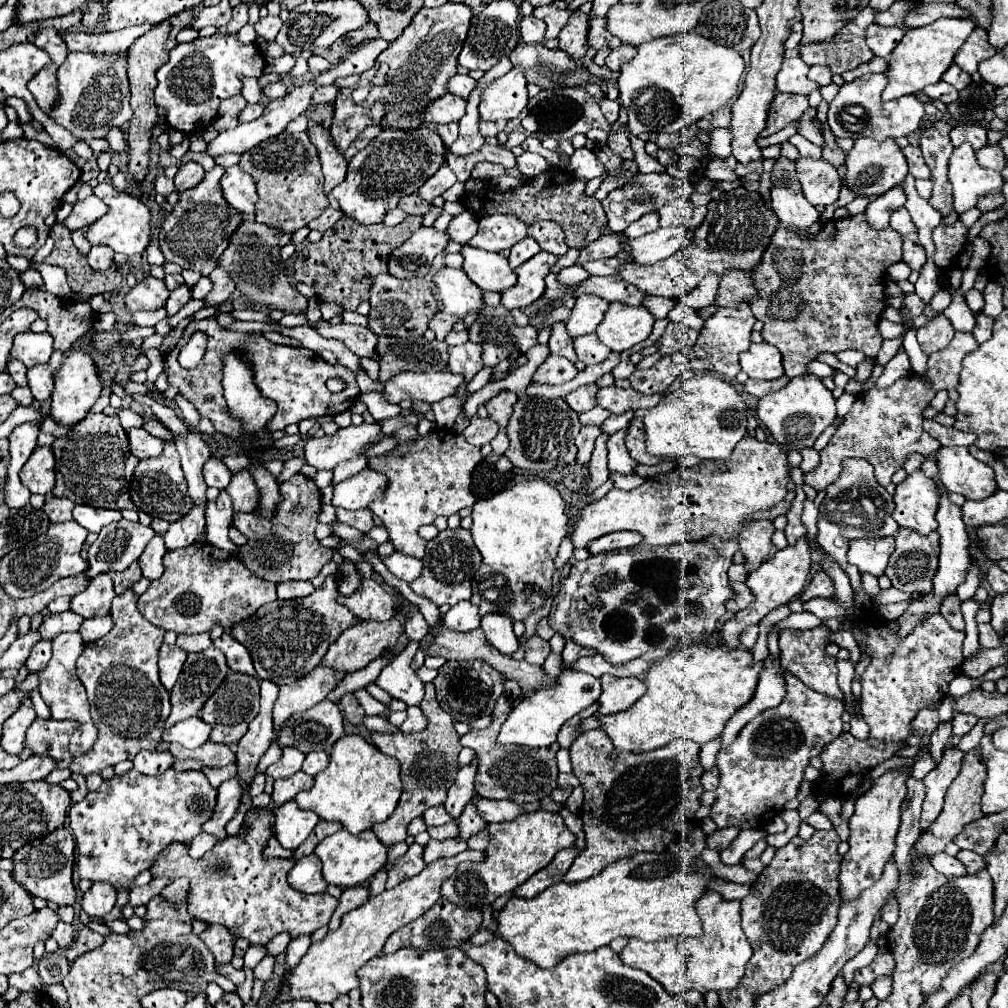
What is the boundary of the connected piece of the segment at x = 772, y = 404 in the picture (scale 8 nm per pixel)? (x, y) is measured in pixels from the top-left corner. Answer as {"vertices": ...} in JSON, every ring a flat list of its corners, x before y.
{"vertices":[[816,375,792,377,780,391,768,393,758,403,758,419,768,427,774,441,784,449,800,451,802,447,812,447,818,435,836,419,836,399]]}

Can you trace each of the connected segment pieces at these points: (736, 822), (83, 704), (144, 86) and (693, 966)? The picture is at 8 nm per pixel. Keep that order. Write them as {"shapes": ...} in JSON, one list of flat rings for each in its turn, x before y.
{"shapes":[[[786,673,784,679,788,689,786,699,778,707,766,709,764,713,754,717,738,733,738,739,730,747,720,749,716,757,716,767,720,771,720,785,716,787,716,801,710,807,710,817,718,825,718,829,726,829,726,827,736,827,740,831,758,829,758,827,764,829,774,819,774,815,782,813,784,803,796,797,804,767,808,765,810,757,820,755,822,747,842,733,842,719,840,719,844,713,842,699,834,699,818,691,812,691,792,673]],[[60,633,56,639,52,639,52,647,54,647,54,655,52,655,48,667,44,671,40,671,38,691,44,699,44,703,48,705,52,719,58,719,58,721,76,719,80,723,80,727,72,735,72,743,70,743,72,755,78,755,78,753,88,751,92,747,92,743,96,741,96,727,90,719,90,705,86,699,86,689,76,675,76,659,80,657,80,653,84,649,84,641,82,641,80,633]],[[182,11,178,15,174,15,172,19,166,19,162,23,158,23,156,27,152,27,148,33,144,33,142,37,138,37,130,49,128,49,128,83,130,83,130,105,132,105,132,119,130,119,130,127,128,127,128,147,130,147,130,163,128,169,134,175,134,179,144,179,144,175,148,173,148,151,150,151,150,131,158,119,156,113,156,103,152,99,152,89,156,87,156,69,160,65,164,65,168,61,168,53,170,49,176,45,174,37,188,25,192,25,194,19,194,11]],[[708,891,696,903,696,911,702,919,704,933,696,939,666,939,660,943,642,943,640,939,630,939,620,959,636,969,644,969,652,979,656,979,670,995,680,995,684,991,732,991,744,977,746,963,752,957,752,947,740,927,740,901,724,901,720,893]]]}

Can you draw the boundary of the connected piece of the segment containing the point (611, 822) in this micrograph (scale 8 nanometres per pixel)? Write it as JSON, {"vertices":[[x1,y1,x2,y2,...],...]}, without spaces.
{"vertices":[[600,729,582,733,570,747,574,775,584,787,580,817,584,821,586,849,562,877,564,883,578,883,604,871,618,859,640,851,662,853,684,823,692,825,692,815,700,807,700,745,690,739,676,739,650,753,618,753,612,757,612,739]]}

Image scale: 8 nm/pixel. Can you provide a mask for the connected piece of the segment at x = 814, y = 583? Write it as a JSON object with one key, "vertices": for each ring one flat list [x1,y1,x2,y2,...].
{"vertices":[[822,569,818,573,814,573,808,587,804,587,804,591,802,591,804,601,808,601,812,597,832,597,832,595,834,595,834,581]]}

